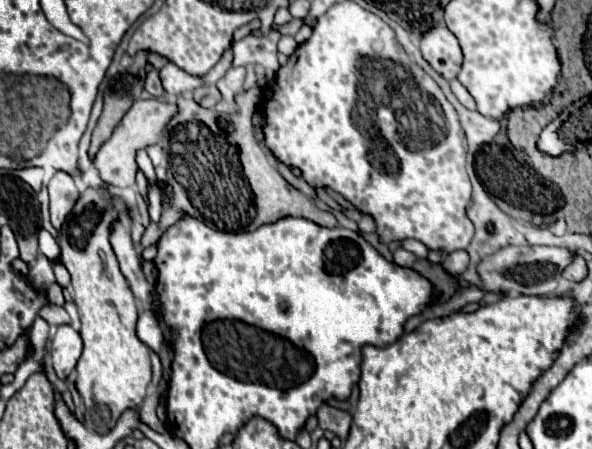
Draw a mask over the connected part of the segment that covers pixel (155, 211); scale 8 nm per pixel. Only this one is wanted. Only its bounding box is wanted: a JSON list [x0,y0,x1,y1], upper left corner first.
[150,185,162,223]

